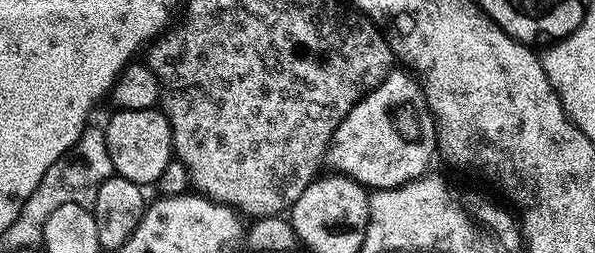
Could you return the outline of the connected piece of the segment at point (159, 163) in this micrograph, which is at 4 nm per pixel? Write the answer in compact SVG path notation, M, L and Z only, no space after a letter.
M158 108L119 109L108 119L103 134L115 173L141 187L154 186L161 171L173 160L175 140L171 137L171 124L166 113Z

